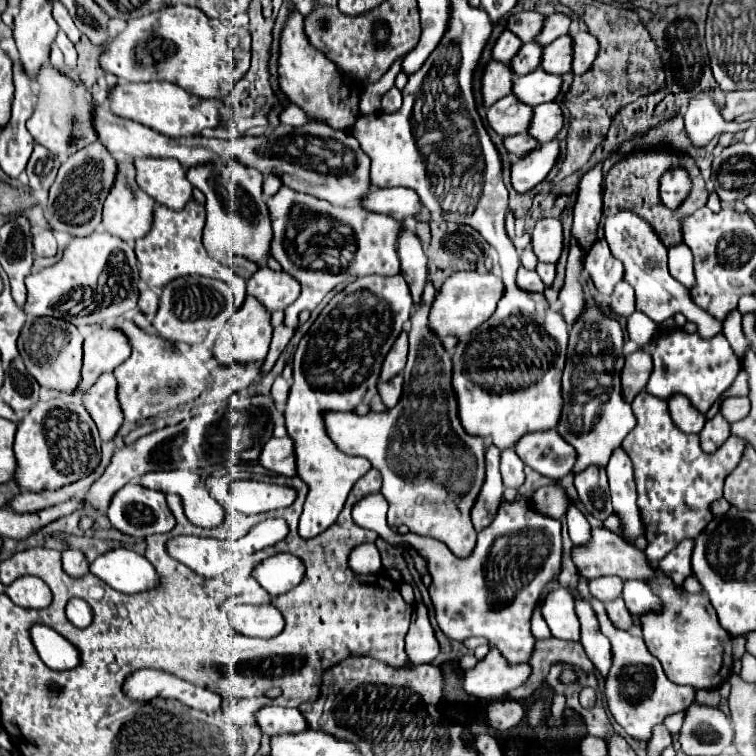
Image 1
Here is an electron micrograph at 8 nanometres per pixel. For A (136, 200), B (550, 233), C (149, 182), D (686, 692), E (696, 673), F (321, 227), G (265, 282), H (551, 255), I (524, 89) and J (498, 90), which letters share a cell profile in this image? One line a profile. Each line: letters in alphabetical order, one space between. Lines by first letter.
A
B H
C
D
E
F
G
I
J

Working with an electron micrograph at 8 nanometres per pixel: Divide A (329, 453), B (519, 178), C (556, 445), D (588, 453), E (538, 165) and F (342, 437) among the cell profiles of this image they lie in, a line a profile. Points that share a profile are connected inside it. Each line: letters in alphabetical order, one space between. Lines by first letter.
A
B E
C
D
F

